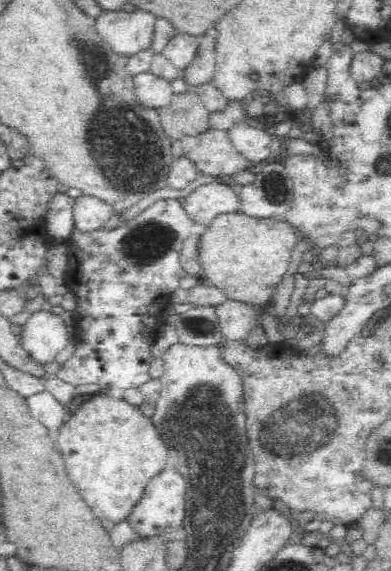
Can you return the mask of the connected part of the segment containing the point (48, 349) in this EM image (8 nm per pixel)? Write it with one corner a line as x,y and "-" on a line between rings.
47,311
34,313
20,334
23,350
40,366
54,362
70,343
67,327
59,316

